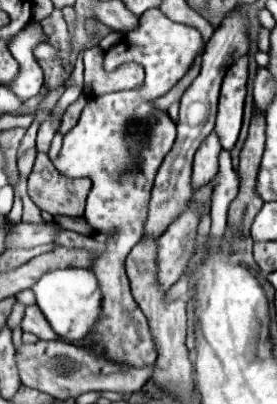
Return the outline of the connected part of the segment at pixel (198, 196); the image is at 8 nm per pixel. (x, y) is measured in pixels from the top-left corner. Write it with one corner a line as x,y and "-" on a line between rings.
215,179
193,193
193,201
189,201
189,209
165,229
159,237
159,251
157,251
157,277
163,289
169,289
187,269
189,257
193,257
193,245
197,245
197,225
201,219
199,207
209,207
211,193
215,187

